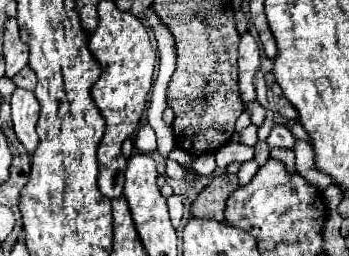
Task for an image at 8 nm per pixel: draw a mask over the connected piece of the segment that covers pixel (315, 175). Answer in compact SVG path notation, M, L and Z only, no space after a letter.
M295 138L293 152L295 152L295 168L297 168L297 172L301 176L305 176L307 182L315 184L315 188L319 188L319 192L323 192L331 184L331 176L327 176L321 170L317 170L313 146L309 142L305 142L305 140Z

